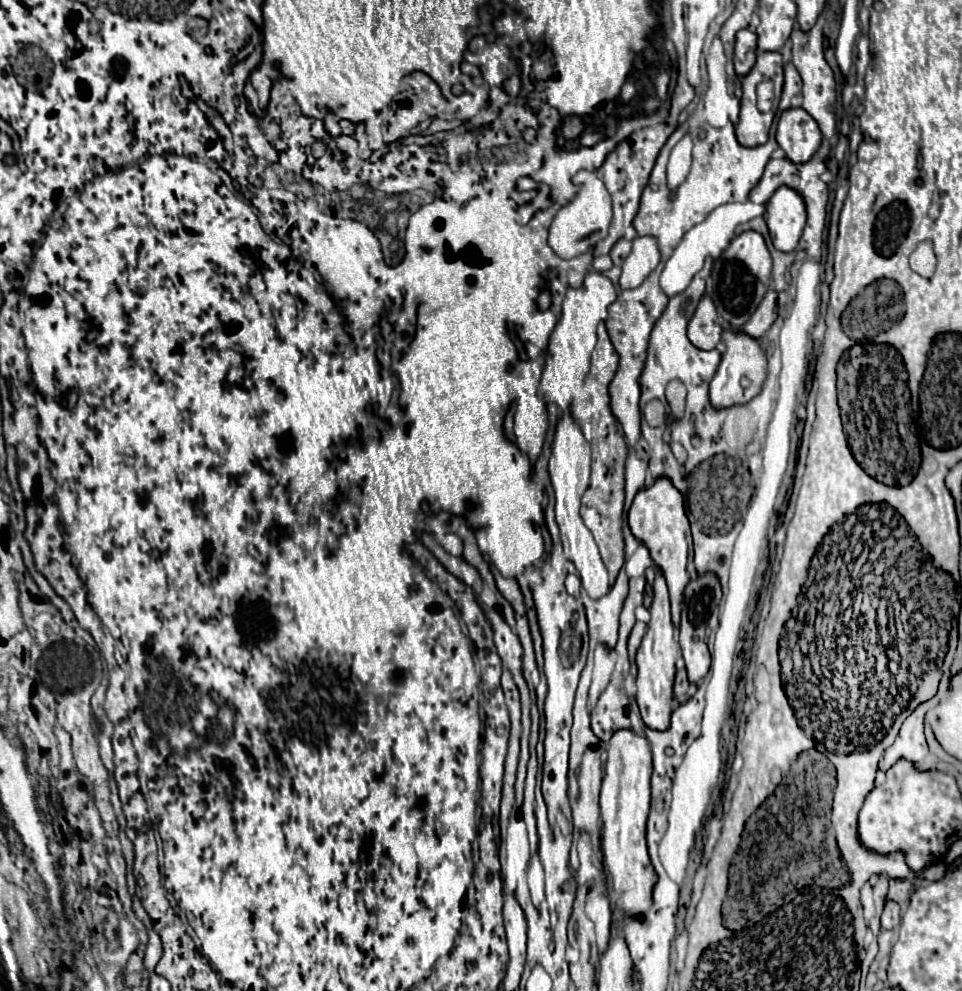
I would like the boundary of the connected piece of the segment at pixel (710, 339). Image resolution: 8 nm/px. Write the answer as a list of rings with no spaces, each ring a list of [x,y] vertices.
[[[704,295],[688,323],[688,339],[698,349],[714,349],[722,339],[722,327],[716,321],[718,313],[710,295]]]

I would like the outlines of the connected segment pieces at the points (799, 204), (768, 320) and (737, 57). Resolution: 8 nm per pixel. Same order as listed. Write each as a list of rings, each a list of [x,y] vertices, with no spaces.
[[[780,187],[766,205],[766,225],[778,251],[794,251],[806,225],[806,207],[802,197],[790,187]]]
[[[768,291],[756,313],[742,327],[742,331],[752,339],[762,339],[774,321],[776,321],[776,291]]]
[[[742,29],[736,33],[736,45],[734,45],[734,67],[736,75],[744,77],[756,61],[756,33],[750,29]]]

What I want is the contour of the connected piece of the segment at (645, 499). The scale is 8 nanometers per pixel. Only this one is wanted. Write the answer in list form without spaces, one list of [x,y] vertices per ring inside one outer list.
[[[658,479],[650,489],[644,489],[636,495],[630,513],[628,523],[636,539],[640,539],[654,561],[656,569],[662,569],[662,575],[666,577],[668,593],[670,593],[670,609],[672,609],[672,621],[674,627],[680,623],[680,611],[682,611],[682,593],[684,587],[690,581],[690,563],[692,563],[692,535],[690,535],[690,523],[684,509],[684,497],[668,479]]]

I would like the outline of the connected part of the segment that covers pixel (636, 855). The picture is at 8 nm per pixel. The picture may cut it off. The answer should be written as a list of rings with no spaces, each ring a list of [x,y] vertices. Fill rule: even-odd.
[[[628,729],[616,731],[608,743],[608,761],[604,767],[600,809],[604,861],[612,877],[616,913],[624,917],[640,917],[652,907],[652,889],[658,881],[646,847],[646,821],[650,813],[650,775],[652,753],[646,737],[638,737]]]

